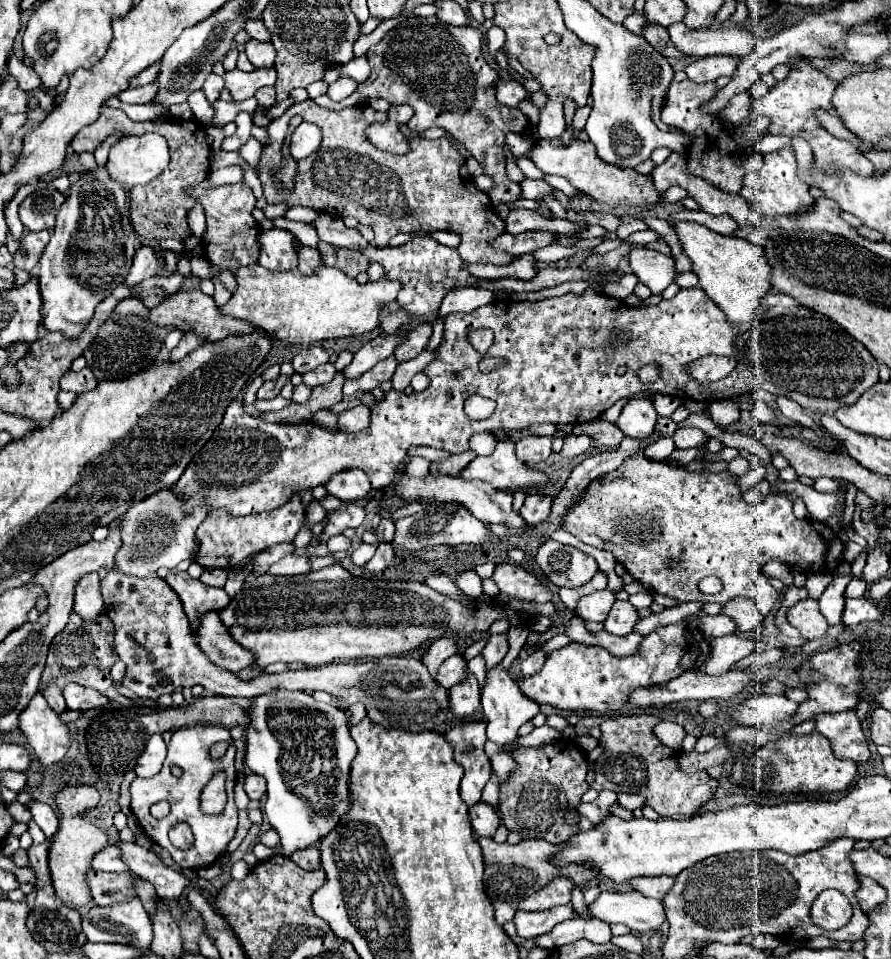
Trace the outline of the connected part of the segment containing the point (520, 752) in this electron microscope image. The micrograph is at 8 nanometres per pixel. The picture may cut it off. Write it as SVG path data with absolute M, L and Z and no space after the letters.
M556 739L540 747L518 747L514 751L516 773L500 785L498 811L502 815L504 827L516 831L522 839L544 839L548 843L564 843L576 831L586 831L592 827L584 815L578 815L576 825L564 821L564 813L572 807L578 809L582 795L590 789L584 781L588 773L586 753L572 739Z

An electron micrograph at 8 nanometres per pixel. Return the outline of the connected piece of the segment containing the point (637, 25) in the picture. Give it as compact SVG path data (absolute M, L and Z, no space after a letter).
M634 11L626 21L624 21L624 27L628 29L628 31L632 31L634 35L638 35L638 37L642 37L642 29L644 29L644 23L646 23L646 19L644 19L644 15L640 13L640 11Z

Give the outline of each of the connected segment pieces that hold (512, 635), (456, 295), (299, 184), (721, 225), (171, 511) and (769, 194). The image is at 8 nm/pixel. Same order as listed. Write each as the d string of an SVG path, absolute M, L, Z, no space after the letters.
M528 626L523 628L510 627L508 631L510 649L504 659L502 659L502 665L508 669L510 663L512 663L516 657L518 657L522 647L524 646L527 636L529 634Z
M460 287L460 289L452 289L438 313L440 315L450 315L450 313L472 313L474 309L482 307L482 305L488 305L494 301L494 295L482 287Z
M306 99L302 103L296 103L296 115L300 115L304 121L316 123L324 131L322 145L316 153L312 153L306 159L296 161L296 185L292 187L292 193L286 197L288 207L314 207L316 211L334 215L334 217L356 217L360 223L370 225L376 233L376 247L386 247L388 241L398 233L418 233L418 231L456 231L462 237L462 243L458 245L458 253L464 263L494 263L494 265L510 265L512 255L498 253L490 249L488 239L504 233L504 221L498 217L498 213L492 213L490 197L484 191L478 191L474 187L472 177L468 175L464 157L450 145L446 137L428 141L424 137L412 137L412 149L404 155L394 155L388 151L380 151L370 145L368 137L364 137L364 131L372 123L384 123L386 113L374 111L368 105L358 107L346 107L340 111L328 111L320 105L316 105L312 99Z
M680 211L680 213L672 213L668 217L668 223L674 223L674 221L680 221L680 219L686 219L686 221L696 221L700 225L706 225L708 229L720 233L720 235L732 235L734 229L738 227L738 223L730 217L730 215L708 215L704 211Z
M172 485L160 489L152 497L146 497L144 501L134 503L116 521L122 537L122 549L116 553L116 569L120 573L148 577L148 573L156 573L160 567L174 569L180 561L194 559L198 549L194 533L208 515L210 509L206 505L198 505L192 513L184 513L184 509L180 509L180 501L176 501L176 493L172 493Z
M782 147L774 153L764 155L764 165L760 169L756 195L754 195L754 201L750 203L750 207L760 215L788 217L788 215L808 209L812 203L814 203L814 199L808 193L808 185L796 177L796 159L794 159L792 147Z

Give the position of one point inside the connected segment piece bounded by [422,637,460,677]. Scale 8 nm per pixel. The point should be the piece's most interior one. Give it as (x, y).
(442, 648)

